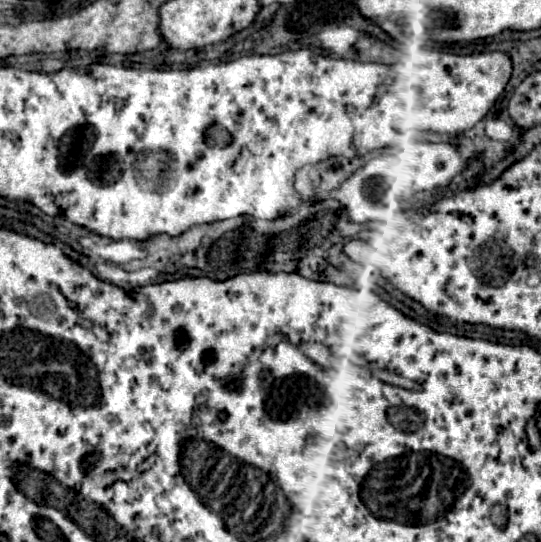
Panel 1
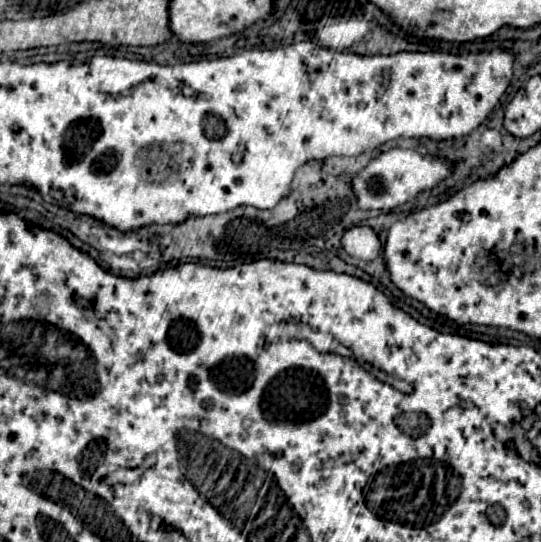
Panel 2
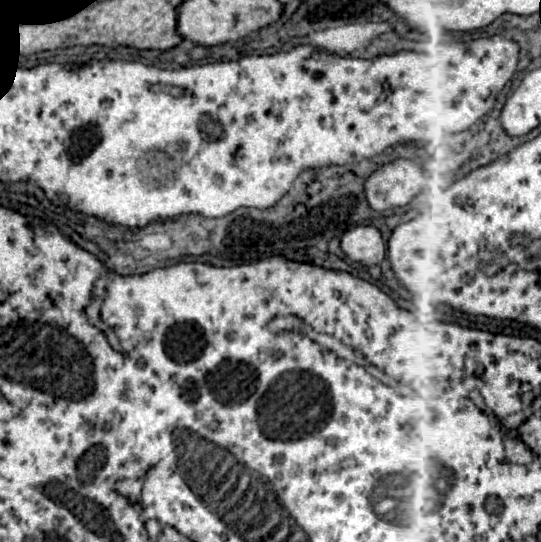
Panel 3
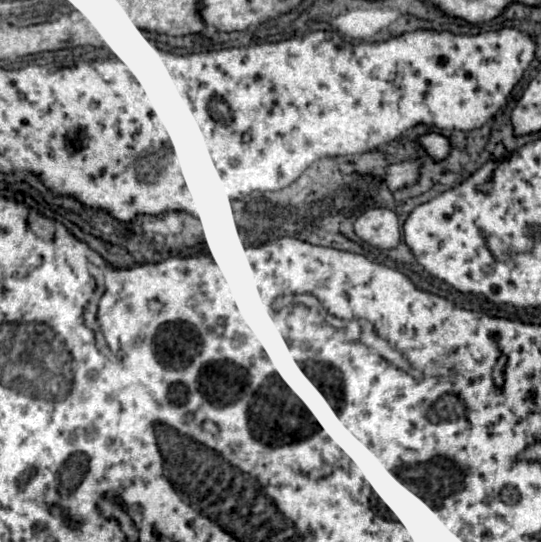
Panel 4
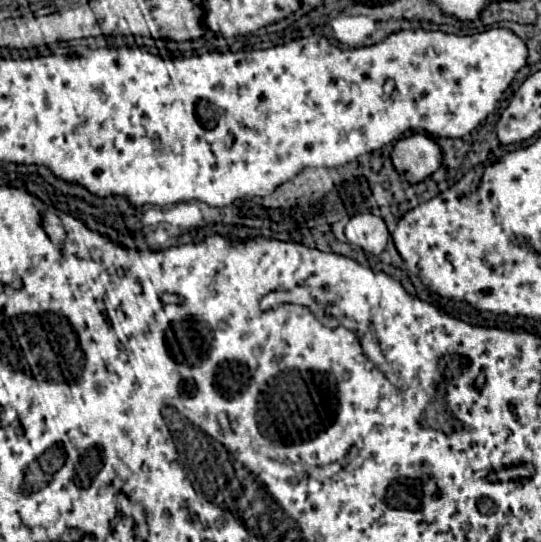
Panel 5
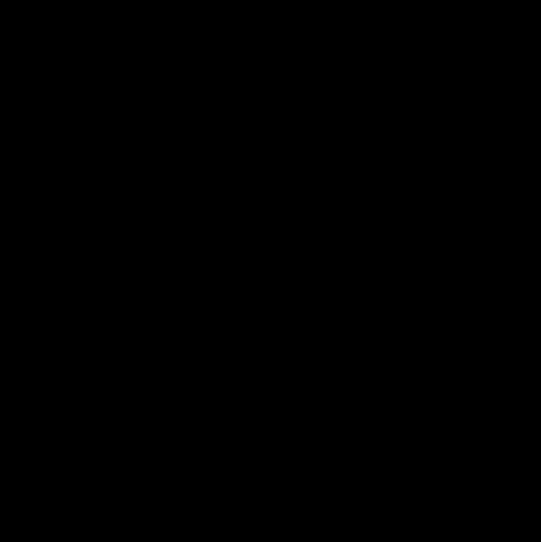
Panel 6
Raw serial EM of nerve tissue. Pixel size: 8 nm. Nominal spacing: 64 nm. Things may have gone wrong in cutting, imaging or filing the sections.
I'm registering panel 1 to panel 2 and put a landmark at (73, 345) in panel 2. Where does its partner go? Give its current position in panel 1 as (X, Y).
(72, 350)

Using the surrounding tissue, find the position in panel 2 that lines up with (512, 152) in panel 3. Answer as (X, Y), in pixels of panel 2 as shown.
(512, 157)

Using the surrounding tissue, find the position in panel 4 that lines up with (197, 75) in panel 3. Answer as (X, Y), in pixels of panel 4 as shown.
(208, 63)

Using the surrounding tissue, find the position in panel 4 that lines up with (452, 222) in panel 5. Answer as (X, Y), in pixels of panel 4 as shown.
(468, 212)

